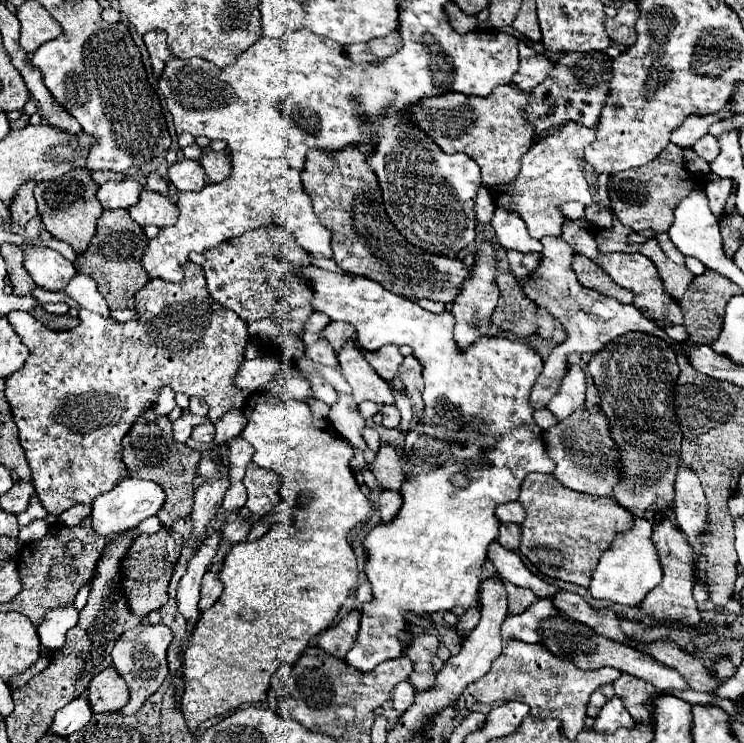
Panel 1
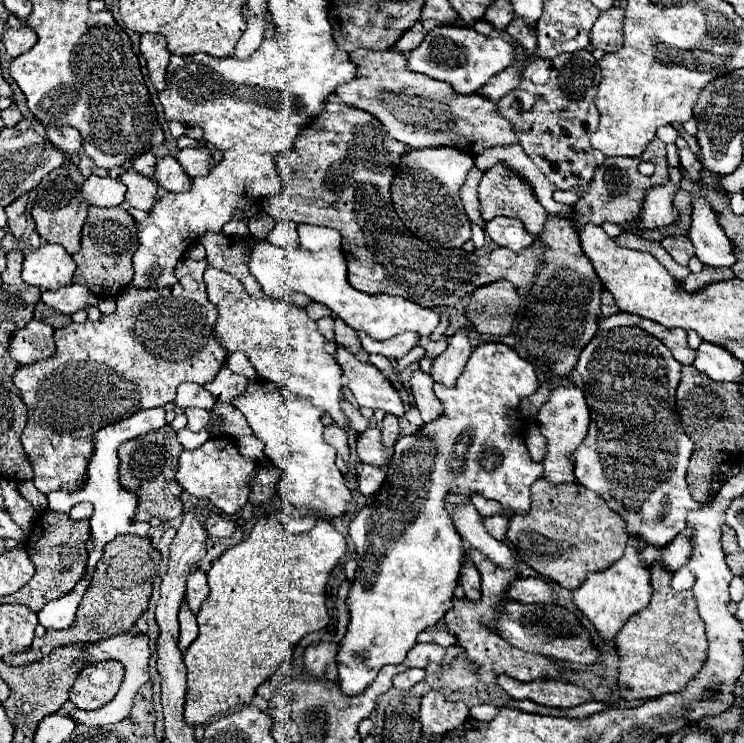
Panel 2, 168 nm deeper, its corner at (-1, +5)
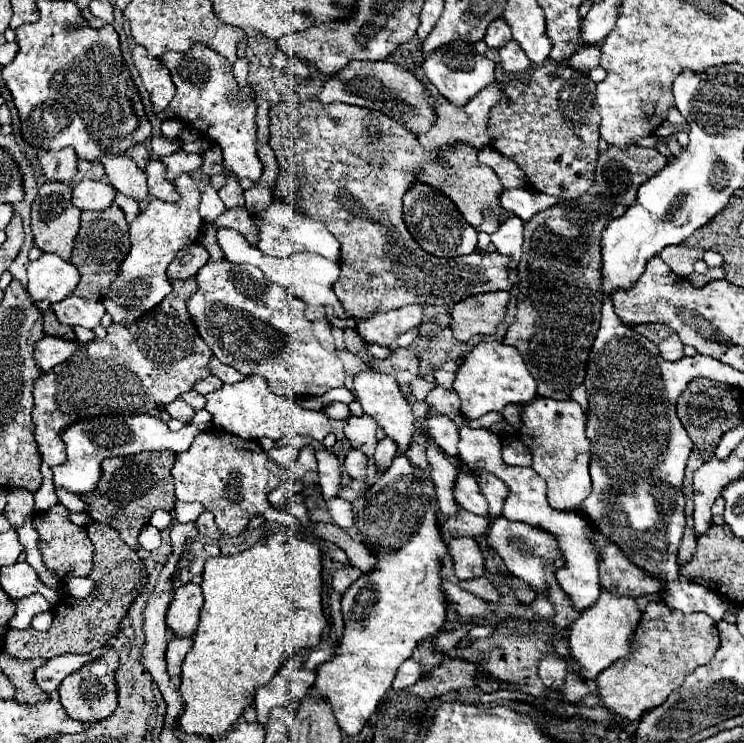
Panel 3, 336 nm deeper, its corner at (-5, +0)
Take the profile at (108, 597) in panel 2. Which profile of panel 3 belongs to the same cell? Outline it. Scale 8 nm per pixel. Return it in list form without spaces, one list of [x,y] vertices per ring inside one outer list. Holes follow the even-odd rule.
[[[89,523],[87,533],[91,543],[95,545],[93,569],[89,573],[89,577],[95,581],[95,591],[87,599],[61,597],[53,609],[53,625],[45,633],[35,629],[9,629],[3,647],[7,655],[17,659],[51,659],[63,653],[93,653],[105,649],[105,645],[109,645],[109,639],[117,635],[119,625],[127,615],[127,609],[145,591],[145,585],[149,583],[147,569],[137,557],[137,551],[129,549],[113,527],[105,527],[103,523]]]

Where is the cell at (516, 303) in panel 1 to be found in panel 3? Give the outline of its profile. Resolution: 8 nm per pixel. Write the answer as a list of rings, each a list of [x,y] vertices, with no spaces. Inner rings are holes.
[[[493,291],[471,295],[459,301],[459,305],[453,305],[449,309],[449,315],[455,339],[471,341],[477,335],[495,335],[499,323],[505,319],[509,297],[511,295],[507,291]]]

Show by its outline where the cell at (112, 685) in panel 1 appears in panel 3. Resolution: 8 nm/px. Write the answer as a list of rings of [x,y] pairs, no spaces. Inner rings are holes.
[[[107,647],[97,661],[85,665],[79,673],[73,673],[71,677],[63,679],[63,683],[59,685],[59,697],[65,711],[77,721],[95,723],[107,719],[117,707],[117,681],[115,681],[117,669],[119,669],[119,655],[113,651],[113,647]]]

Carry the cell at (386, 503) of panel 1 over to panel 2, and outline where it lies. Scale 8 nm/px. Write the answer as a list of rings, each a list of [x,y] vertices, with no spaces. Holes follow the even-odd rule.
[[[357,462],[355,464],[355,480],[359,484],[359,492],[365,498],[371,498],[381,488],[381,484],[385,480],[385,472],[381,468],[377,468],[377,466]]]

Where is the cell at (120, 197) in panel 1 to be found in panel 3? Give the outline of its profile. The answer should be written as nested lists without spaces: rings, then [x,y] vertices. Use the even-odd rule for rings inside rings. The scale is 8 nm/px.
[[[79,181],[73,187],[73,203],[79,209],[89,209],[89,211],[105,211],[113,205],[117,191],[105,183],[105,181]]]

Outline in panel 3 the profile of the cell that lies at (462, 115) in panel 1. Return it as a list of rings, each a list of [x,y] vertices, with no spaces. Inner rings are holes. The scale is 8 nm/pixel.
[[[351,61],[345,69],[341,69],[331,81],[327,81],[319,91],[321,103],[349,103],[367,109],[381,111],[383,115],[395,119],[401,127],[409,129],[413,135],[425,135],[431,125],[435,125],[437,115],[437,97],[425,87],[425,83],[415,77],[409,69],[391,63],[391,61]]]

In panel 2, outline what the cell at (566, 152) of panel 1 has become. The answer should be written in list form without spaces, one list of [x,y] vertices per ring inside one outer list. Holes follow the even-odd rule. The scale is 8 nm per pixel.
[[[497,164],[483,174],[477,192],[479,192],[479,202],[481,202],[481,218],[485,222],[489,222],[497,216],[513,216],[513,218],[519,218],[523,222],[525,230],[533,236],[537,236],[543,230],[543,222],[547,218],[547,212],[543,210],[543,206],[535,198],[531,186],[527,186],[525,180],[521,180],[519,176],[509,172],[503,164]]]

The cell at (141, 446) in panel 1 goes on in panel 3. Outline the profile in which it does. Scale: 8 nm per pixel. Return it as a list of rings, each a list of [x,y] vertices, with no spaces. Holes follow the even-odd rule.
[[[145,451],[125,457],[109,457],[103,461],[103,477],[99,489],[83,497],[89,503],[89,515],[97,523],[109,523],[119,533],[121,539],[131,547],[139,549],[137,537],[141,529],[149,523],[157,509],[175,509],[175,489],[171,481],[171,465],[175,463],[173,451]]]

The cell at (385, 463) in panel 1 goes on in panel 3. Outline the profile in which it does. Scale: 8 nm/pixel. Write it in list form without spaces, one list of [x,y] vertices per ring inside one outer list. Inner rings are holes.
[[[351,415],[345,425],[345,435],[351,441],[353,449],[359,449],[367,457],[373,457],[375,447],[377,447],[377,423],[375,419],[363,415],[355,417]]]

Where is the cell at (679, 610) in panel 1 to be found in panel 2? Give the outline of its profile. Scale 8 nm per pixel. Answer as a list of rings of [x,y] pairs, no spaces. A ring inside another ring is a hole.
[[[655,564],[651,570],[653,594],[649,606],[635,614],[615,636],[615,650],[619,656],[617,684],[623,700],[643,700],[679,692],[705,662],[707,636],[705,624],[697,612],[695,594],[693,590],[673,590],[669,580],[671,572]]]

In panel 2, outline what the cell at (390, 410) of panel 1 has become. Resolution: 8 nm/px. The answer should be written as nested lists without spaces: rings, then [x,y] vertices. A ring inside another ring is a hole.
[[[385,416],[385,420],[381,422],[381,440],[383,446],[391,448],[397,440],[399,440],[399,420],[395,416]]]

